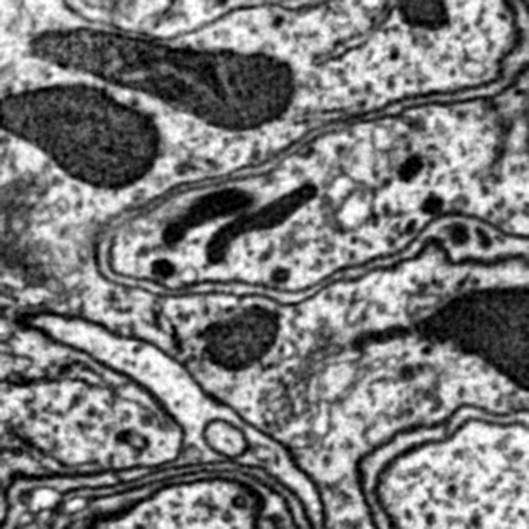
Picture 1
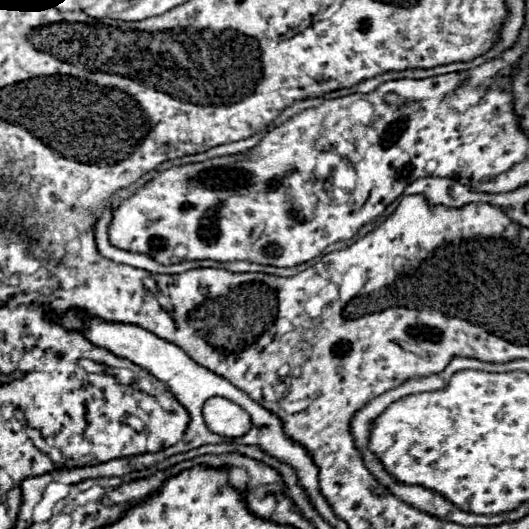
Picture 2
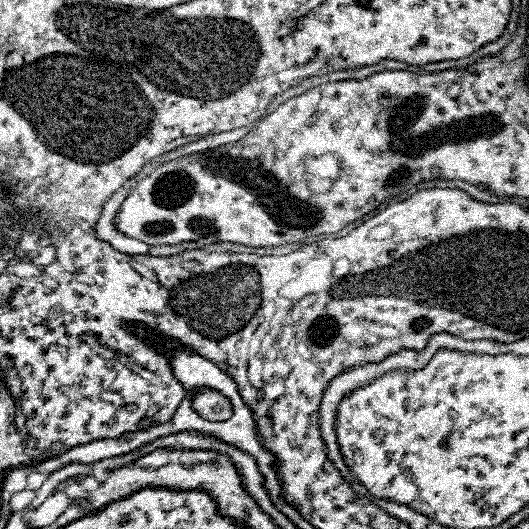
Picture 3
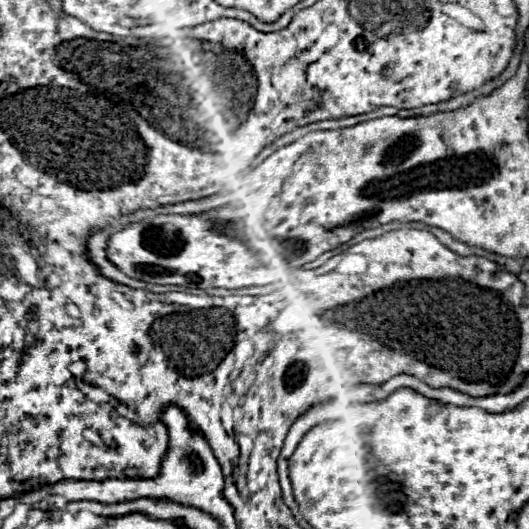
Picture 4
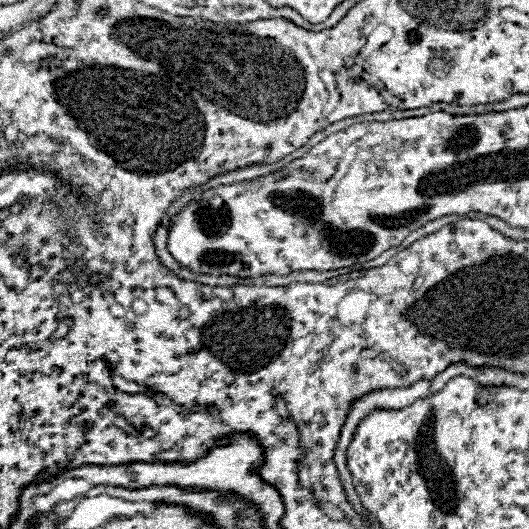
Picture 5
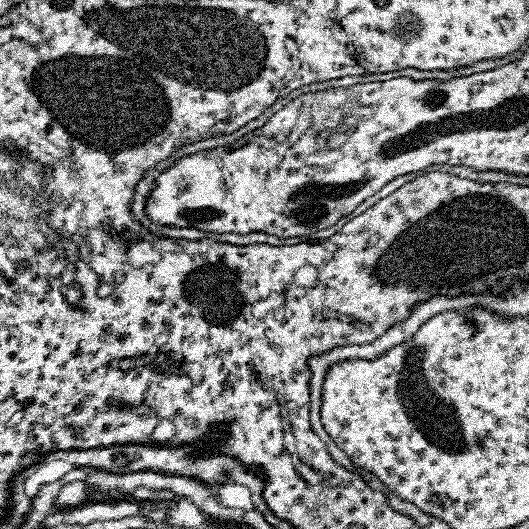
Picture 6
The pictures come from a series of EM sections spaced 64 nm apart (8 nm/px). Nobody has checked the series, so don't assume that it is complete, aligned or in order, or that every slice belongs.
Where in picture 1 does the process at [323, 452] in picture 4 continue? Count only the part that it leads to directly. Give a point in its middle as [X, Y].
[474, 499]

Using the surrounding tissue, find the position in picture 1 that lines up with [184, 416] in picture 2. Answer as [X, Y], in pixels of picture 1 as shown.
[184, 433]

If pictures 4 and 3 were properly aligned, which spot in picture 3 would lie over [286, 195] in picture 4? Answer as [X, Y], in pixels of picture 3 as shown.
[302, 153]

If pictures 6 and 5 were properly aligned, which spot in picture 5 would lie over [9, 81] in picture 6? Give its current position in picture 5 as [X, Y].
[44, 90]

